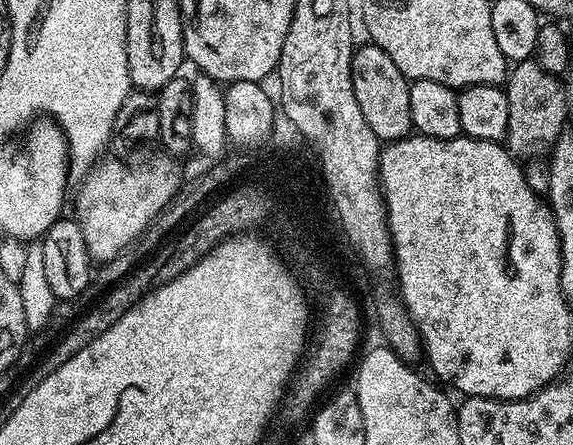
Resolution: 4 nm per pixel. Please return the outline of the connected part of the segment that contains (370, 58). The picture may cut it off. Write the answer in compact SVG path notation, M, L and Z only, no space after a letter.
M371 41L365 44L365 47L357 46L352 53L352 84L354 97L358 97L358 109L362 109L366 125L374 129L381 141L407 139L414 131L410 117L410 81L381 47Z

